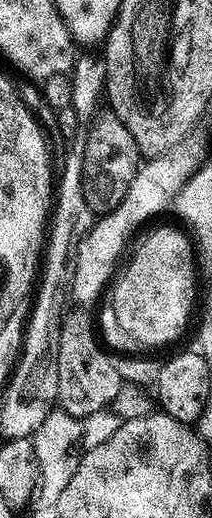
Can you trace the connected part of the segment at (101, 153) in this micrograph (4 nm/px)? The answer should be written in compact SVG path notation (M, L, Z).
M104 112L102 114L100 113L86 127L85 135L87 143L85 144L83 158L83 188L85 200L96 216L107 214L113 208L117 208L117 204L121 204L121 200L125 200L125 192L129 192L129 184L141 165L141 155L137 144L133 140L133 136L129 136L129 128L125 128L125 124L121 124L121 120L117 115L110 112Z

